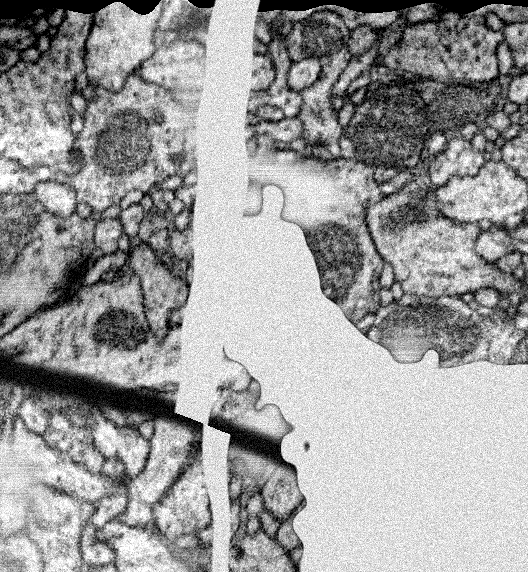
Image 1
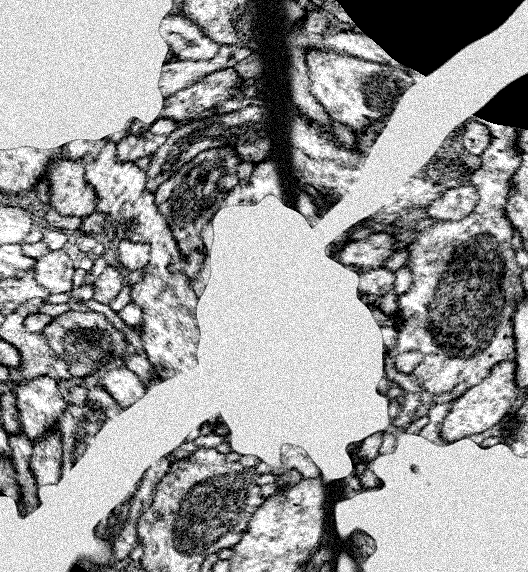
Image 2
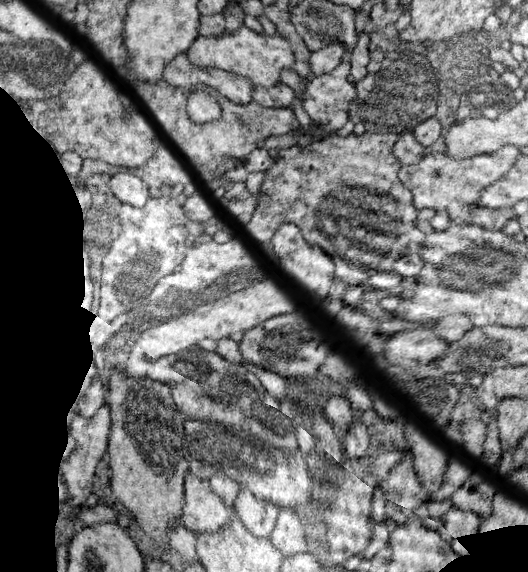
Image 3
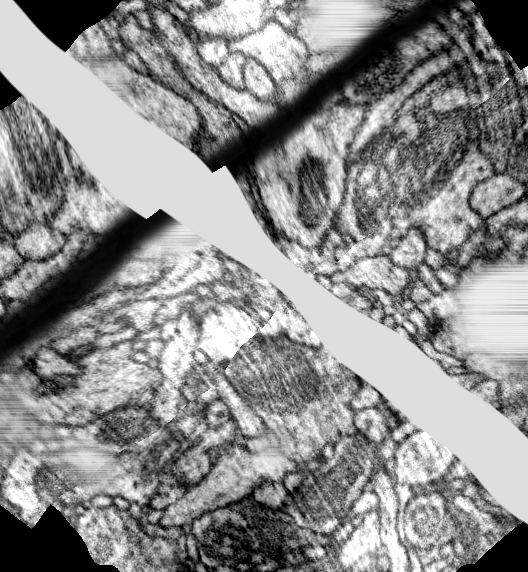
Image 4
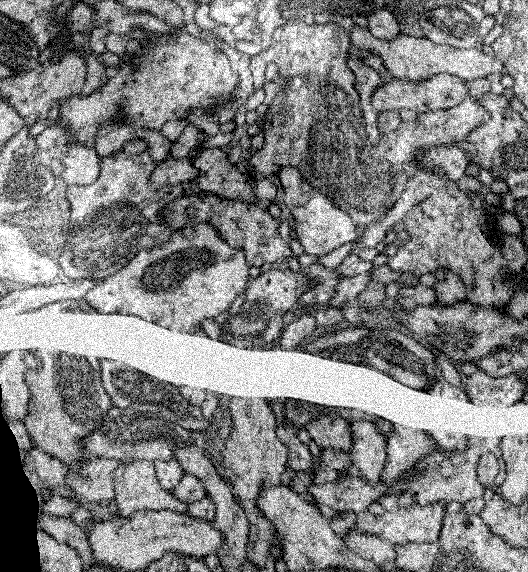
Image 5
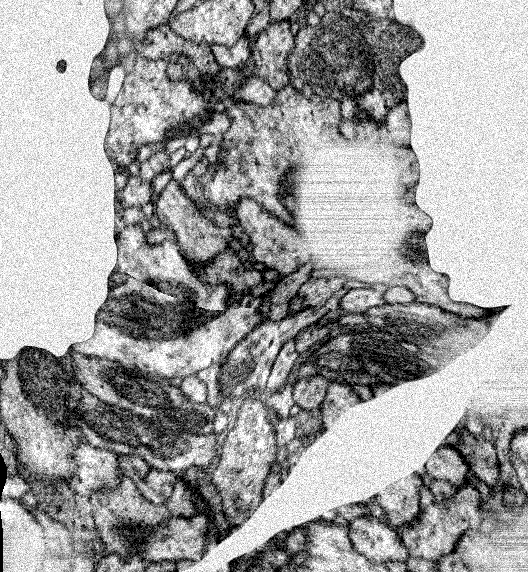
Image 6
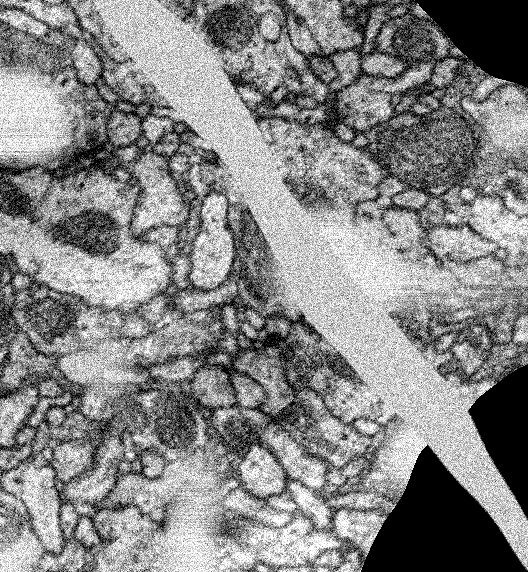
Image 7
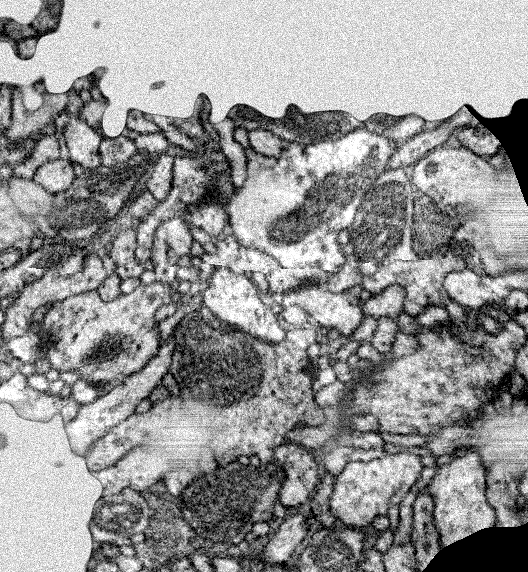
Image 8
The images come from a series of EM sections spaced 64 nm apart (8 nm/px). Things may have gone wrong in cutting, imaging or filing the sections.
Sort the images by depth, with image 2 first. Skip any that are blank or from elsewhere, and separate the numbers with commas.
2, 1, 7, 3, 6, 8, 5, 4

